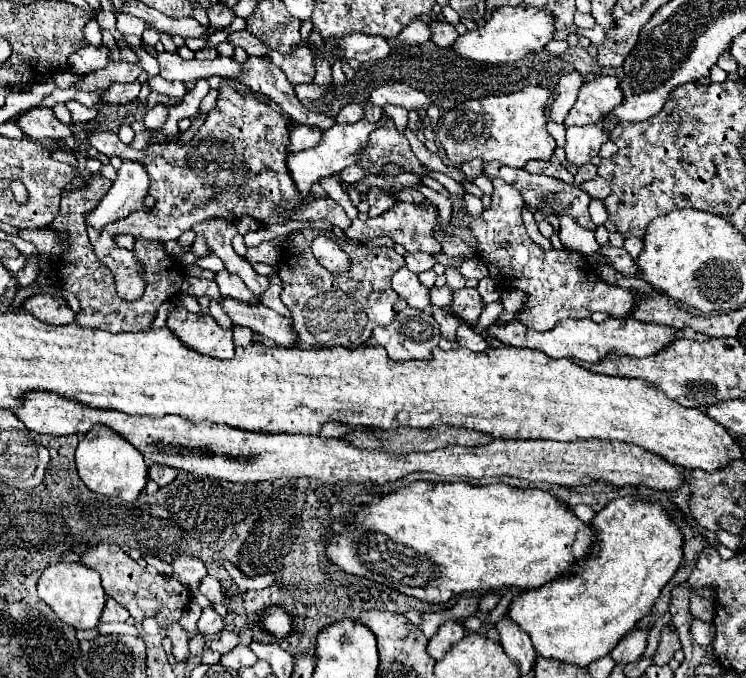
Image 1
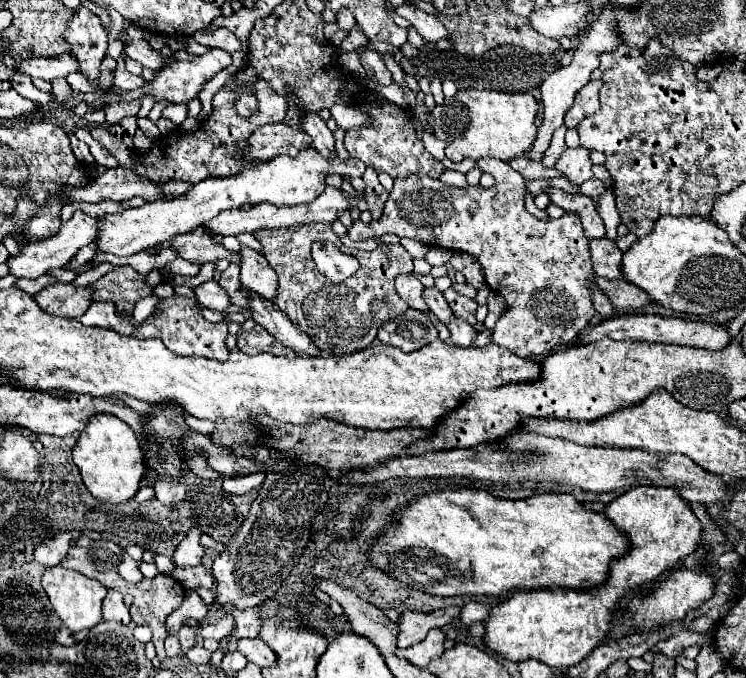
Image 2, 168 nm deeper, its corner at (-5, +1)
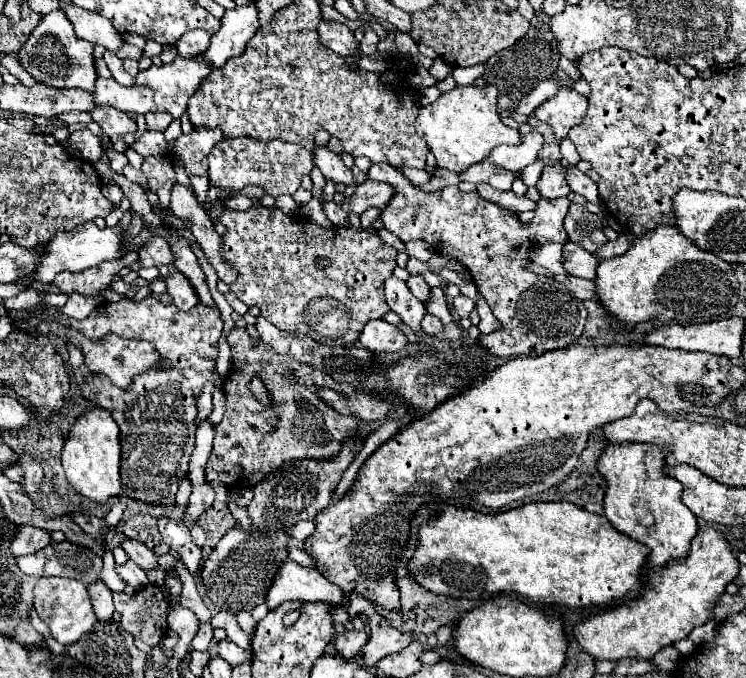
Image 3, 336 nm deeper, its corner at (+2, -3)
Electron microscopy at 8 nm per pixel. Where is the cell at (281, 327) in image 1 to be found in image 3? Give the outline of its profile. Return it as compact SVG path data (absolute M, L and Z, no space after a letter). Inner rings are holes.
M174 273L174 275L164 277L164 283L166 283L168 295L172 297L172 301L178 309L190 311L198 303L198 297L192 291L192 285L188 283L188 279L182 273Z

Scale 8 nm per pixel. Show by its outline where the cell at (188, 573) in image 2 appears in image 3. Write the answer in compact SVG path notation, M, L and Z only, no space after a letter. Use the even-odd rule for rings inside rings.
M126 538L122 541L121 547L128 554L128 557L142 569L147 571L156 567L158 557L140 541Z

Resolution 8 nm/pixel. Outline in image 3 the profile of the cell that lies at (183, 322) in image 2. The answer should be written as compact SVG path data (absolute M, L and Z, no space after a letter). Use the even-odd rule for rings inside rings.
M150 293L142 301L122 299L118 303L100 303L86 319L70 319L68 325L90 339L114 331L126 339L148 341L160 357L168 361L160 371L144 371L144 375L136 375L126 389L120 389L106 375L92 373L84 363L82 351L74 343L66 345L72 375L82 397L108 409L120 427L120 477L124 495L150 505L176 505L174 497L178 493L178 483L188 473L188 461L194 449L194 433L198 427L196 399L208 381L220 383L220 375L216 373L218 337L222 335L218 307L198 303L192 311L180 311L168 293Z

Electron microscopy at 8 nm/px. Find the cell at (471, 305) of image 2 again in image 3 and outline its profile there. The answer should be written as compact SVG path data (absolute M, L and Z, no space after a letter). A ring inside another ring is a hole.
M432 287L430 289L430 297L428 297L428 303L426 303L426 311L434 317L438 317L444 325L452 323L452 315L446 307L446 301L444 301L444 291L440 287Z

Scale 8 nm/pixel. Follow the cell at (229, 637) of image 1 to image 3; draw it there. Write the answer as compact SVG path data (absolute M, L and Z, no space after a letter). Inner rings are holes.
M210 622L199 623L197 634L192 640L191 646L194 650L207 651L213 638L213 629Z

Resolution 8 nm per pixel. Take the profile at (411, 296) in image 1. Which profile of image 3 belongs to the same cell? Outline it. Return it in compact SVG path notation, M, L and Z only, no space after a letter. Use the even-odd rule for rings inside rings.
M388 277L384 281L384 293L386 293L386 301L390 305L390 311L394 311L402 319L402 323L406 323L416 333L416 337L422 339L424 331L420 327L420 321L426 313L426 307L408 291L406 281Z

